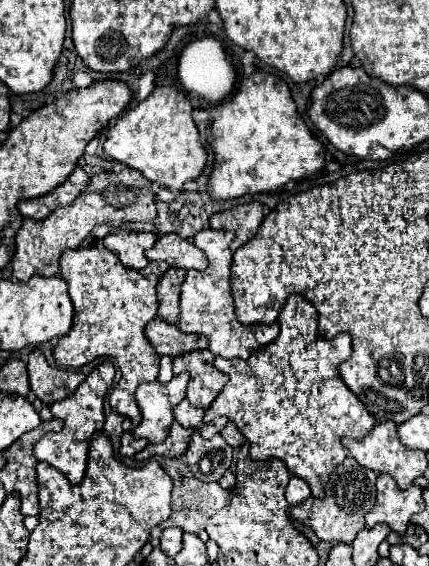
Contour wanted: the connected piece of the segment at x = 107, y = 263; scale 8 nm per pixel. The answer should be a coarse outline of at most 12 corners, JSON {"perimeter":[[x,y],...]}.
{"perimeter":[[107,248],[65,250],[75,316],[53,348],[65,368],[111,356],[109,404],[137,426],[157,380],[145,338],[159,278]]}

